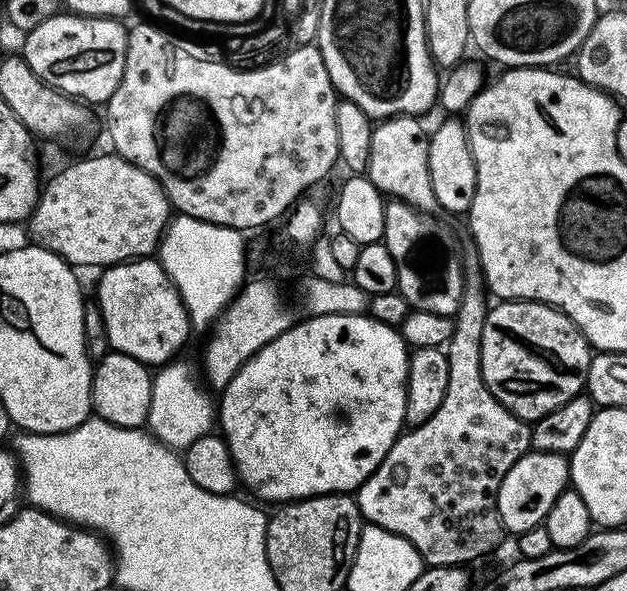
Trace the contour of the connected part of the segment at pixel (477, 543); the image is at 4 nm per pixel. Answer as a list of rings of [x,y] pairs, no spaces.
[[[470,294],[461,297],[455,311],[453,336],[445,350],[448,384],[441,404],[429,420],[398,435],[381,465],[355,492],[362,521],[407,538],[407,542],[411,542],[411,546],[415,546],[421,555],[422,561],[434,568],[468,565],[468,560],[487,555],[500,542],[503,525],[497,505],[499,486],[507,470],[511,470],[517,459],[531,448],[530,425],[503,407],[481,379],[480,338],[487,312],[483,297]]]

